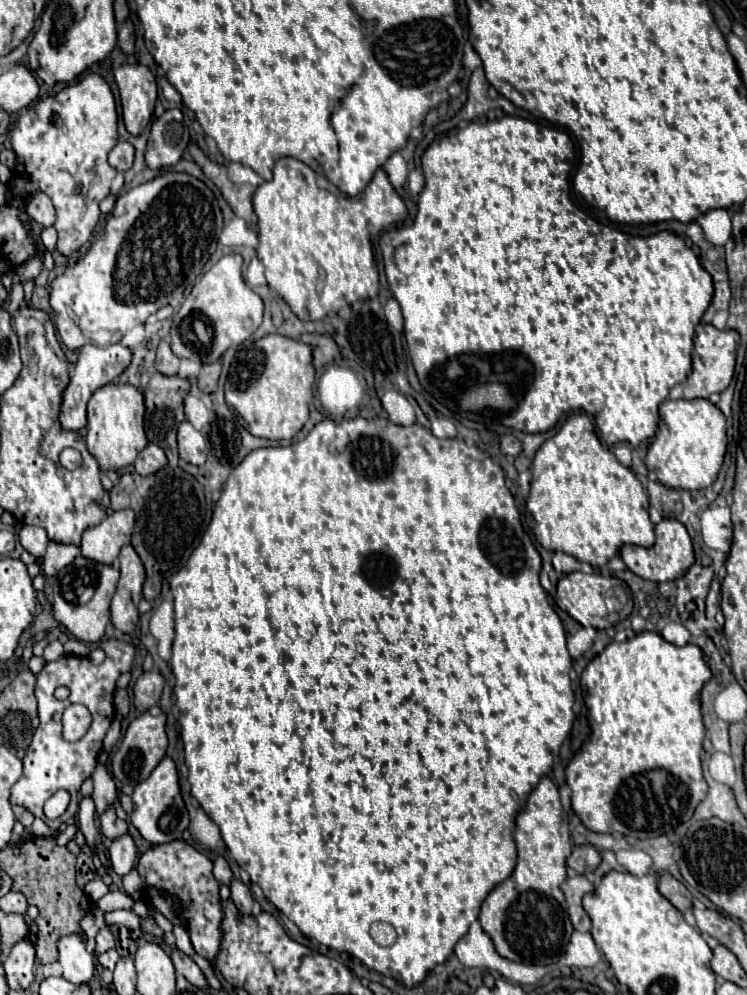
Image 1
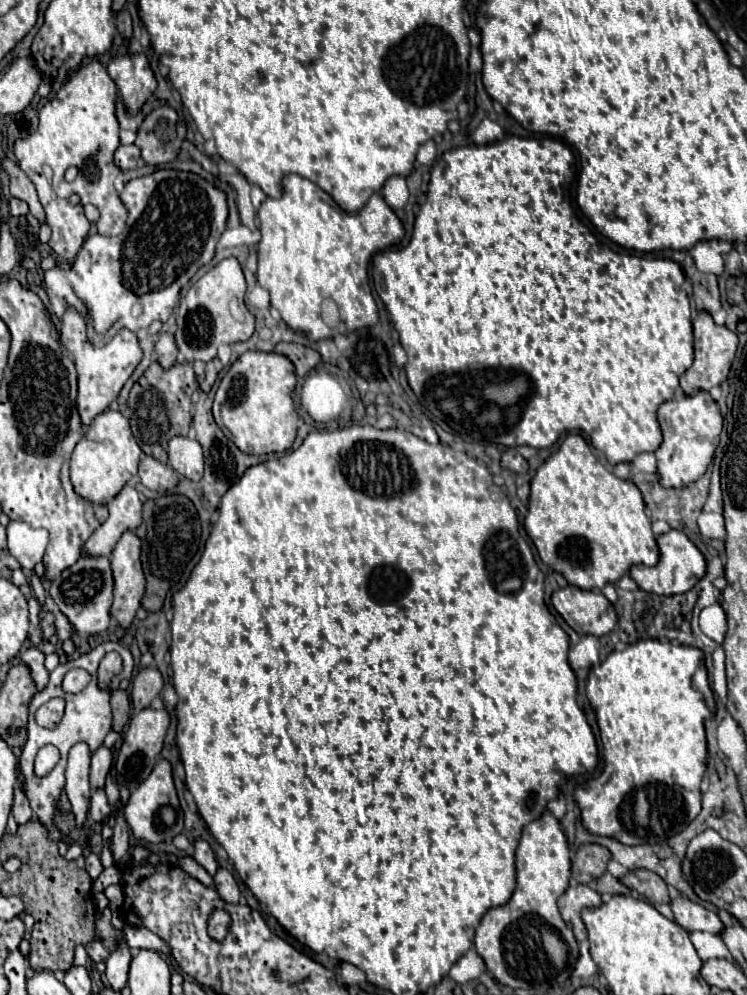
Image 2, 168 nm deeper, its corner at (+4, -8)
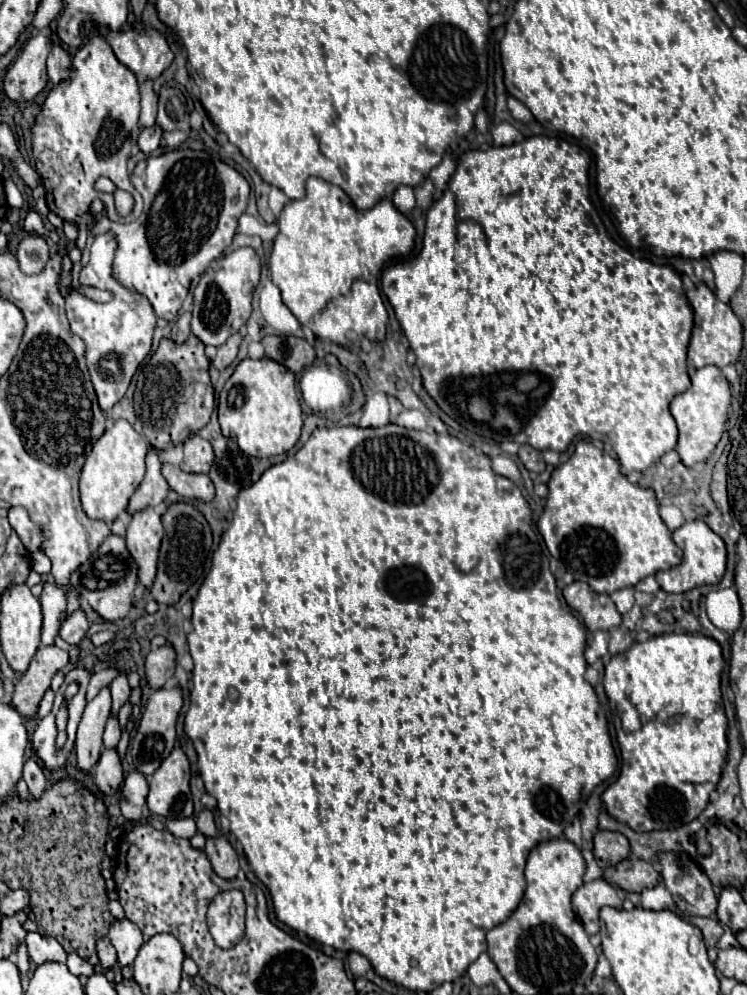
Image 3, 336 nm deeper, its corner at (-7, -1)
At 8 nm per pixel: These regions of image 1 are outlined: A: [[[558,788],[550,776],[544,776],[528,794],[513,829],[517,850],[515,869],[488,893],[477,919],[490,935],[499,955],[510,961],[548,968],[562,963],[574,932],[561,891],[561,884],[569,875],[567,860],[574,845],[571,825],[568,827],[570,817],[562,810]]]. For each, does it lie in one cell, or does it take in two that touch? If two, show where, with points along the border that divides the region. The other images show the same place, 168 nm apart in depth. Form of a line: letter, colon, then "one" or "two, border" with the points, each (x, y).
A: one

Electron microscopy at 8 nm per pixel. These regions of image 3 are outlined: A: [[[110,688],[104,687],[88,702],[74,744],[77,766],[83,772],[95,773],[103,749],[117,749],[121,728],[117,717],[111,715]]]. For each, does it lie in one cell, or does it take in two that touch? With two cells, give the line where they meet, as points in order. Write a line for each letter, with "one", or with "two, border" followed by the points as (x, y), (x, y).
A: two, border (111, 717), (106, 721), (102, 733), (103, 748)

